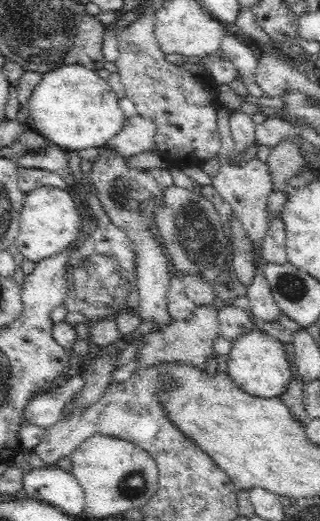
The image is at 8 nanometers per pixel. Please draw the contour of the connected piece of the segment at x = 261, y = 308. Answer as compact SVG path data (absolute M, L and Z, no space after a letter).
M257 270L253 282L246 290L246 296L250 300L250 309L259 320L265 322L279 320L282 312L273 300L267 279L261 270Z

